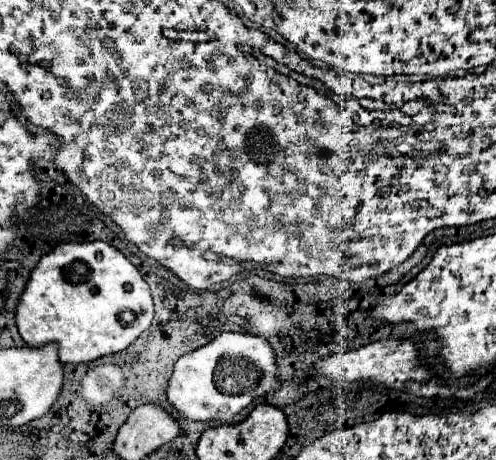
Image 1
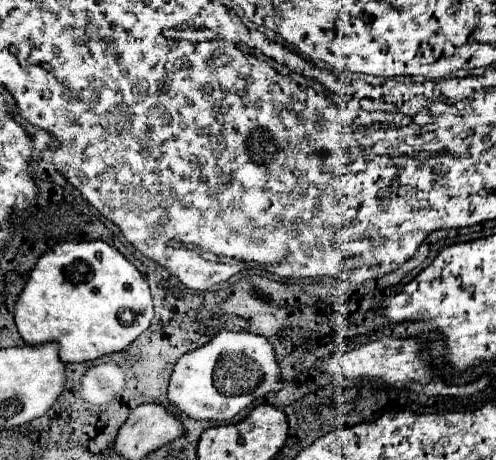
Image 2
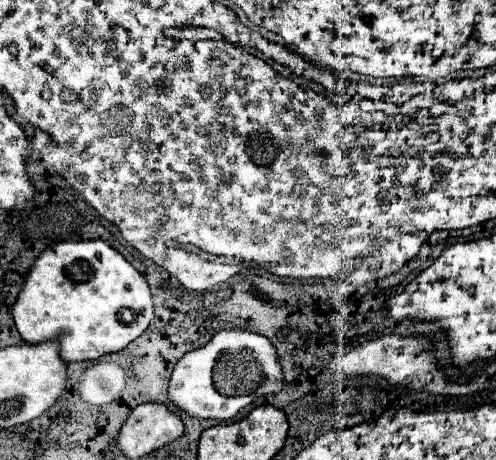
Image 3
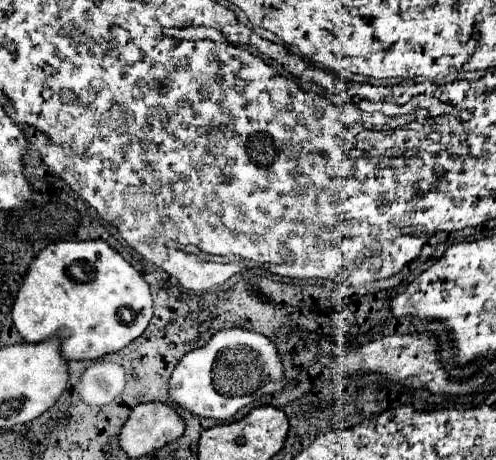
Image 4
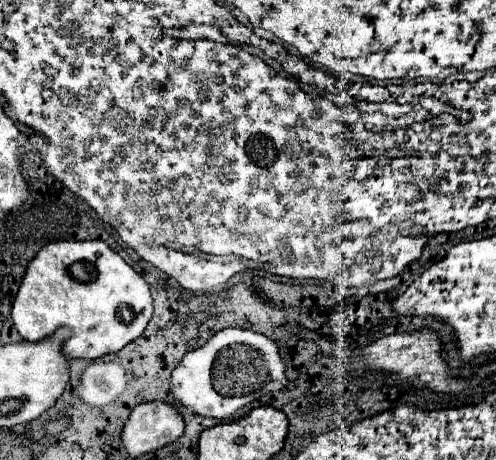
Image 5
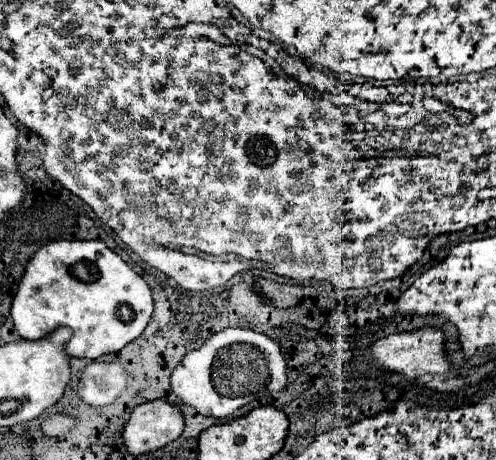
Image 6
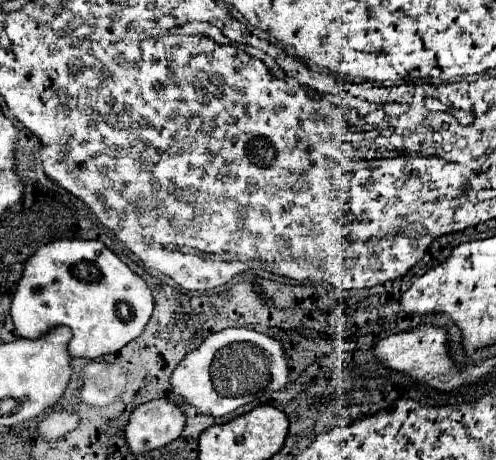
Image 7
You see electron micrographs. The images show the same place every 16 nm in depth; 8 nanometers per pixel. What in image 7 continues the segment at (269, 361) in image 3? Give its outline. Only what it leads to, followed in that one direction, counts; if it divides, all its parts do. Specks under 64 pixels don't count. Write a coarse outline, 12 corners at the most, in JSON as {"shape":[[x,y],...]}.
{"shape":[[224,328],[186,354],[172,390],[218,418],[282,390],[286,352]]}

